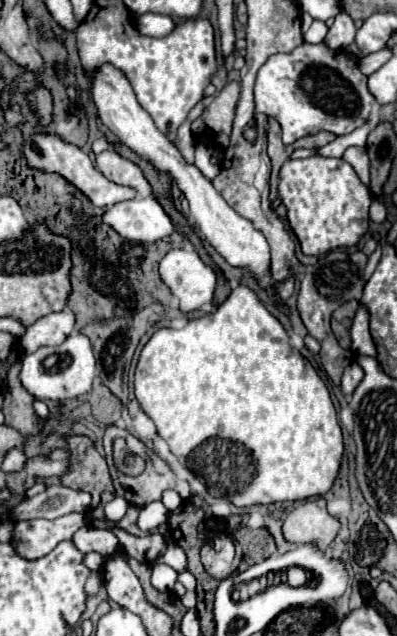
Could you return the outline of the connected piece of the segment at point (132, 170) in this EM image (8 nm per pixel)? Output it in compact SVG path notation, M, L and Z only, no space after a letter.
M107 149L97 155L97 169L113 183L135 187L141 197L149 195L149 181L143 171L129 159L121 157L115 149Z

